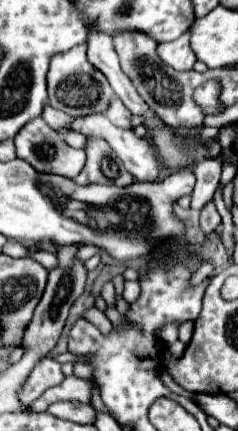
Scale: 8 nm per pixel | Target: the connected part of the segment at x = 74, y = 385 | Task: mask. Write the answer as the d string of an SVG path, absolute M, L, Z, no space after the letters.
M65 377L65 381L57 387L47 389L37 401L31 403L33 411L45 411L51 403L57 401L77 401L77 403L85 403L91 405L91 397L93 397L93 389L99 387L93 379L81 379L81 377Z

